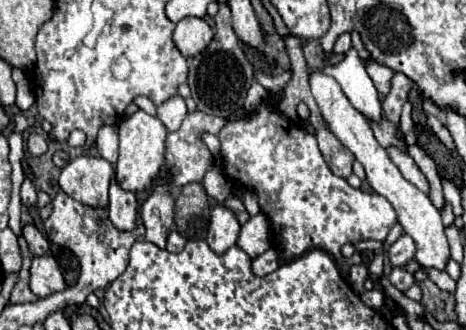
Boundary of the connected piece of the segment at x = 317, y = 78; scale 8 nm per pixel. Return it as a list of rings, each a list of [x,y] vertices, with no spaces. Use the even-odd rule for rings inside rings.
[[[310,70],[308,74],[308,82],[310,82],[310,90],[312,90],[312,96],[330,128],[330,132],[356,156],[356,160],[366,168],[366,180],[370,182],[372,190],[378,192],[380,196],[384,196],[396,210],[398,214],[398,222],[402,224],[404,232],[408,236],[412,236],[414,244],[416,244],[416,260],[418,264],[426,266],[426,268],[438,268],[438,270],[444,270],[448,258],[450,258],[450,248],[448,248],[448,240],[446,240],[446,234],[444,234],[444,224],[442,224],[442,218],[440,218],[440,212],[434,208],[434,204],[430,202],[430,198],[420,192],[412,182],[408,182],[398,166],[388,158],[386,150],[378,144],[378,140],[374,138],[374,132],[372,132],[372,124],[370,120],[360,114],[350,102],[348,98],[344,96],[340,84],[332,78],[332,76],[326,76],[322,70]]]

